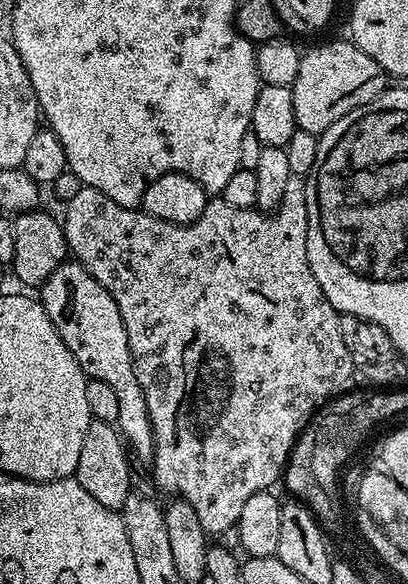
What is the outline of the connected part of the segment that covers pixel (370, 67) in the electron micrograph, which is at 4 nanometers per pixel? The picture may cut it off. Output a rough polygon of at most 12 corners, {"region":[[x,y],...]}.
{"region":[[351,40],[300,56],[296,126],[316,135],[381,95],[388,74]]}

